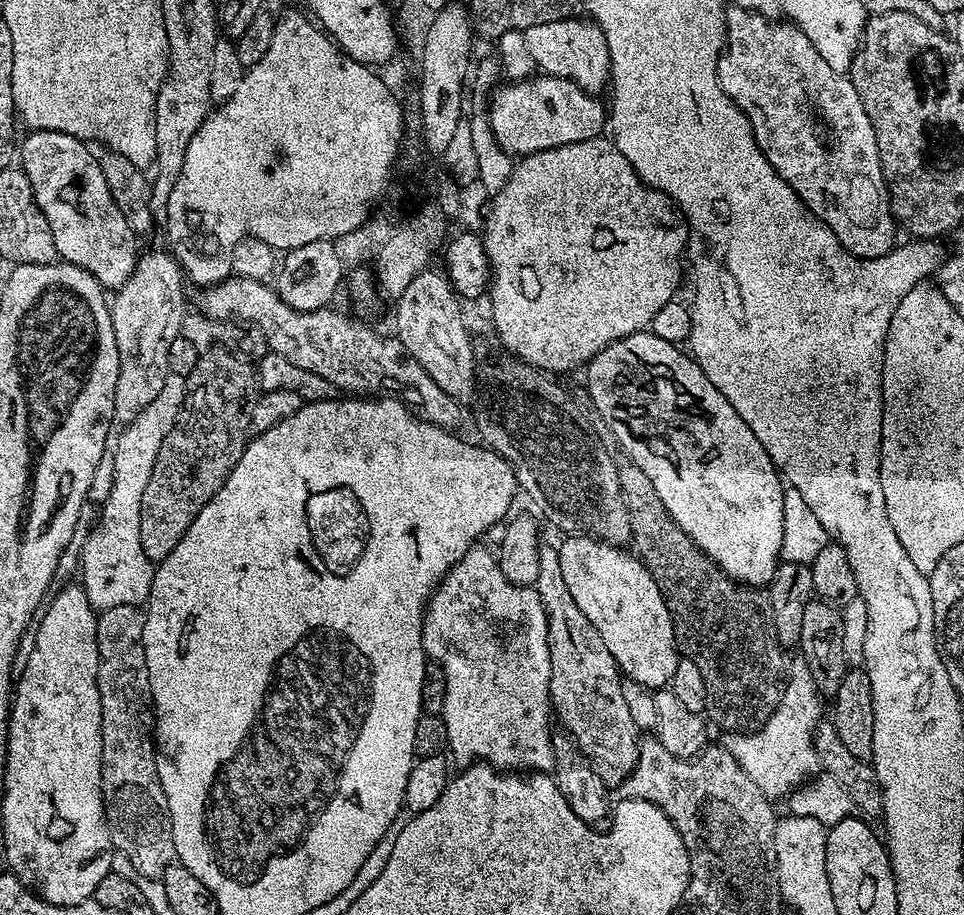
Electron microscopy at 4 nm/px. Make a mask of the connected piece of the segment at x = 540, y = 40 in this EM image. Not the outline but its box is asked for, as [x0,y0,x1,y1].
[523,18,612,94]

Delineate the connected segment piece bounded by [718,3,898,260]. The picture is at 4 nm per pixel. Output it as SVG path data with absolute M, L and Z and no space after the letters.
M735 3L725 7L724 50L721 52L718 62L720 85L746 114L752 127L752 136L758 142L758 146L764 157L770 162L770 166L774 166L774 170L795 190L798 198L802 198L804 205L835 234L838 242L842 242L842 246L850 254L854 254L862 260L887 256L897 243L898 225L893 217L892 207L888 204L888 187L882 174L882 162L878 158L878 142L874 138L874 126L870 126L870 118L862 106L862 98L858 98L858 90L854 90L851 79L843 72L833 70L826 62L826 58L822 58L822 54L818 54L818 50L814 50L810 38L806 38L806 34L802 34L800 28L791 22L779 24L780 22L779 19L766 17L752 8L743 8Z

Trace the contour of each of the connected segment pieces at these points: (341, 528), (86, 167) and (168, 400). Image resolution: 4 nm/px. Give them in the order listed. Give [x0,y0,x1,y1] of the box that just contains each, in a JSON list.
[[304,486,368,574],[18,130,138,290],[78,372,187,612]]

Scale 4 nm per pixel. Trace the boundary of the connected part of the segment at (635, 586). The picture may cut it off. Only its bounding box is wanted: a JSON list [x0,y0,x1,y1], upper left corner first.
[559,534,681,690]

